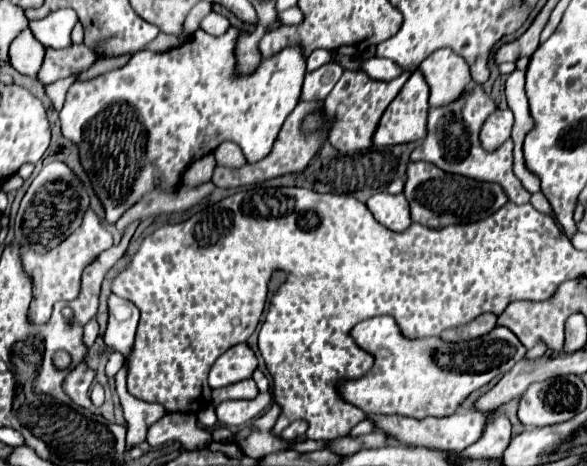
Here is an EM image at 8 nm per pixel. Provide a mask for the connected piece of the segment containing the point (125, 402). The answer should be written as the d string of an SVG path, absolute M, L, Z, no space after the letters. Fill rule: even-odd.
M126 367L122 369L122 373L116 375L116 393L120 397L120 403L124 409L124 419L128 423L126 445L130 449L132 445L140 445L146 439L150 425L156 423L158 419L162 419L166 413L164 413L162 405L146 403L146 401L140 401L138 397L130 395L126 389L126 375L128 375Z

